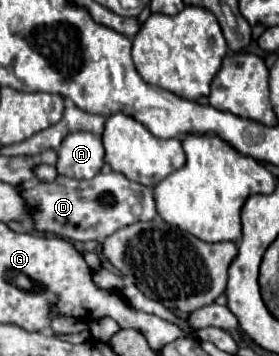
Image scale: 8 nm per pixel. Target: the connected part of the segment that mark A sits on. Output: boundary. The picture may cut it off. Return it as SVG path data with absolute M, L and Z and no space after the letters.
M71 133L57 151L57 171L65 177L91 179L105 165L103 141L93 133Z

